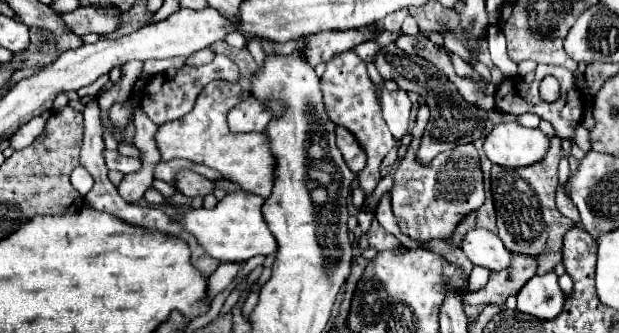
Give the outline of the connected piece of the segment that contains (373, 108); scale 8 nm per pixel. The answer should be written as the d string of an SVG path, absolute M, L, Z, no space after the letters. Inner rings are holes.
M354 51L340 53L326 63L326 71L322 75L322 95L324 95L324 107L326 107L328 117L336 125L342 125L348 131L352 131L368 155L368 165L364 171L358 173L358 183L364 189L364 193L370 195L380 181L382 159L398 143L394 141L392 133L388 131L386 121L382 119L382 109L376 97L376 87L370 81L368 71L362 67L362 59Z

